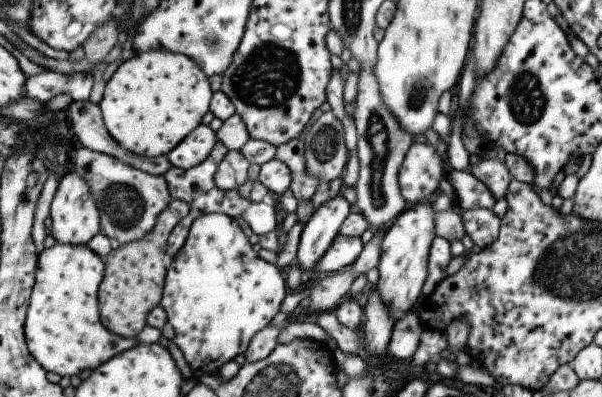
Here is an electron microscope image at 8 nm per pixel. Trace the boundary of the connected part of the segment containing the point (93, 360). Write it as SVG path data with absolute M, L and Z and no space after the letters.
M56 243L39 254L39 269L36 270L25 331L32 355L46 371L61 377L79 376L84 369L93 372L136 345L135 338L112 333L101 319L99 289L105 270L105 260L90 246Z

